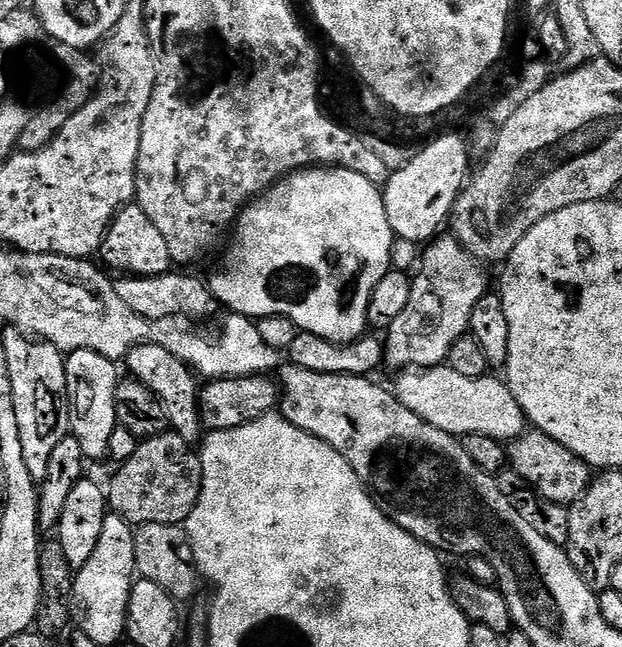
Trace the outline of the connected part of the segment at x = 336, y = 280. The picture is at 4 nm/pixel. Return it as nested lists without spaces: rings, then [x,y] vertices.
[[[313,166],[299,169],[285,176],[284,179],[277,180],[259,199],[249,204],[240,213],[234,225],[235,232],[236,237],[233,238],[232,245],[229,246],[228,253],[224,256],[224,272],[216,272],[213,274],[212,280],[210,279],[213,301],[220,303],[221,300],[229,308],[227,310],[229,313],[249,318],[285,316],[290,318],[290,322],[297,324],[301,332],[318,334],[318,338],[326,338],[330,342],[345,346],[355,345],[356,339],[364,331],[369,331],[370,298],[374,298],[374,288],[378,286],[378,282],[382,282],[382,278],[386,278],[386,274],[392,268],[392,245],[394,241],[392,227],[386,218],[386,210],[384,209],[383,191],[377,184],[370,182],[370,178],[362,178],[362,174],[339,166]]]

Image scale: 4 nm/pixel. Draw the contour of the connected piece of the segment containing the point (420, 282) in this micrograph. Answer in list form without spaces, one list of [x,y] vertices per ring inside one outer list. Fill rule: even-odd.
[[[441,235],[423,249],[412,282],[410,303],[395,320],[394,326],[386,329],[384,364],[387,367],[395,370],[441,367],[458,338],[468,332],[474,306],[478,306],[480,299],[489,295],[485,265],[473,258],[455,235],[447,235]]]

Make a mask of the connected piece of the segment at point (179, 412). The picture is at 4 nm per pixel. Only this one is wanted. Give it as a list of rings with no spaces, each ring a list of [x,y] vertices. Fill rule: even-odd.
[[[145,342],[136,348],[130,348],[126,357],[127,364],[132,371],[129,372],[131,379],[142,382],[142,386],[149,388],[168,409],[171,431],[177,432],[187,444],[195,445],[202,436],[202,423],[200,388],[192,369],[174,358],[174,354],[170,354],[170,350],[163,348],[159,342]]]

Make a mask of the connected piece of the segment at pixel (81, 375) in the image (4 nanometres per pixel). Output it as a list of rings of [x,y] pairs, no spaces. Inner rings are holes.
[[[74,350],[67,353],[66,386],[68,387],[68,413],[72,416],[70,435],[78,438],[82,454],[89,461],[105,459],[109,455],[111,435],[118,427],[116,419],[117,365],[110,358],[102,358],[94,350]]]

